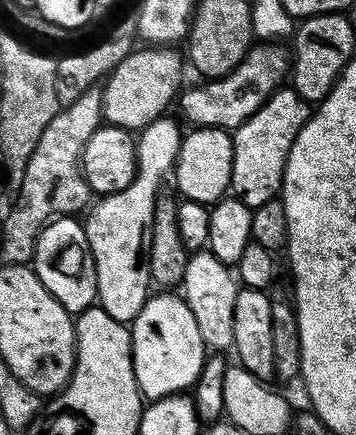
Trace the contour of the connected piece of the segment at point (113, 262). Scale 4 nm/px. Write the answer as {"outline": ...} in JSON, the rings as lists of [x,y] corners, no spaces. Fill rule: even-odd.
{"outline":[[[161,126],[142,127],[136,136],[135,181],[131,181],[131,185],[119,193],[98,198],[88,212],[89,219],[84,220],[88,245],[95,257],[97,303],[107,313],[111,313],[115,321],[126,325],[132,324],[149,296],[149,253],[155,201],[162,190],[161,182],[164,181],[165,174],[174,170],[183,138],[183,131],[179,128]]]}

